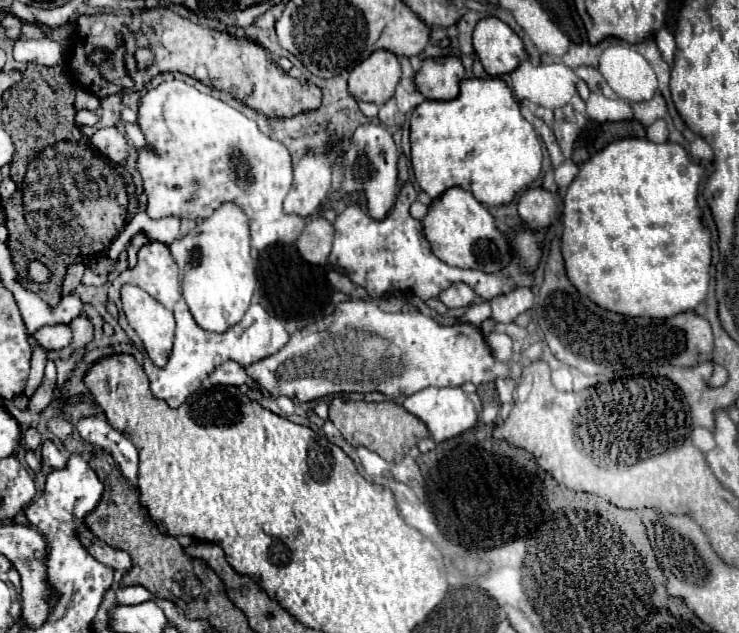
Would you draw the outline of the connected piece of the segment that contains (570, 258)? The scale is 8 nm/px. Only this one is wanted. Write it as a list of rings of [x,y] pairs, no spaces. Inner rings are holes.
[[[624,138],[610,142],[586,160],[564,196],[562,256],[566,274],[576,290],[600,308],[630,318],[672,318],[696,310],[706,298],[712,260],[710,230],[700,224],[696,200],[702,174],[704,168],[692,162],[676,142],[654,144],[650,140]]]

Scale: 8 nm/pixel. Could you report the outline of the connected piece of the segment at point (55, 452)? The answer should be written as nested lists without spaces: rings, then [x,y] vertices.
[[[46,440],[46,442],[42,444],[42,458],[44,458],[44,462],[48,462],[52,468],[64,468],[66,462],[68,462],[68,456],[66,456],[64,452],[60,452],[60,450],[54,446],[54,442],[50,442],[50,440]]]

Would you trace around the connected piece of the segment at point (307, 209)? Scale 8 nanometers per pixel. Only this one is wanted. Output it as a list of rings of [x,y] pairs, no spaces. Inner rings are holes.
[[[306,154],[294,166],[294,182],[284,200],[284,212],[310,218],[318,212],[330,190],[332,164],[326,154]]]

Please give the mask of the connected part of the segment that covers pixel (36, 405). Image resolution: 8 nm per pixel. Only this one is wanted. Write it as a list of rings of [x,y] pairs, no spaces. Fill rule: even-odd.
[[[46,362],[44,380],[42,380],[40,388],[34,392],[34,396],[30,398],[28,410],[32,410],[32,412],[42,412],[42,408],[46,408],[46,406],[52,402],[54,390],[56,390],[56,366],[54,366],[54,362]]]

